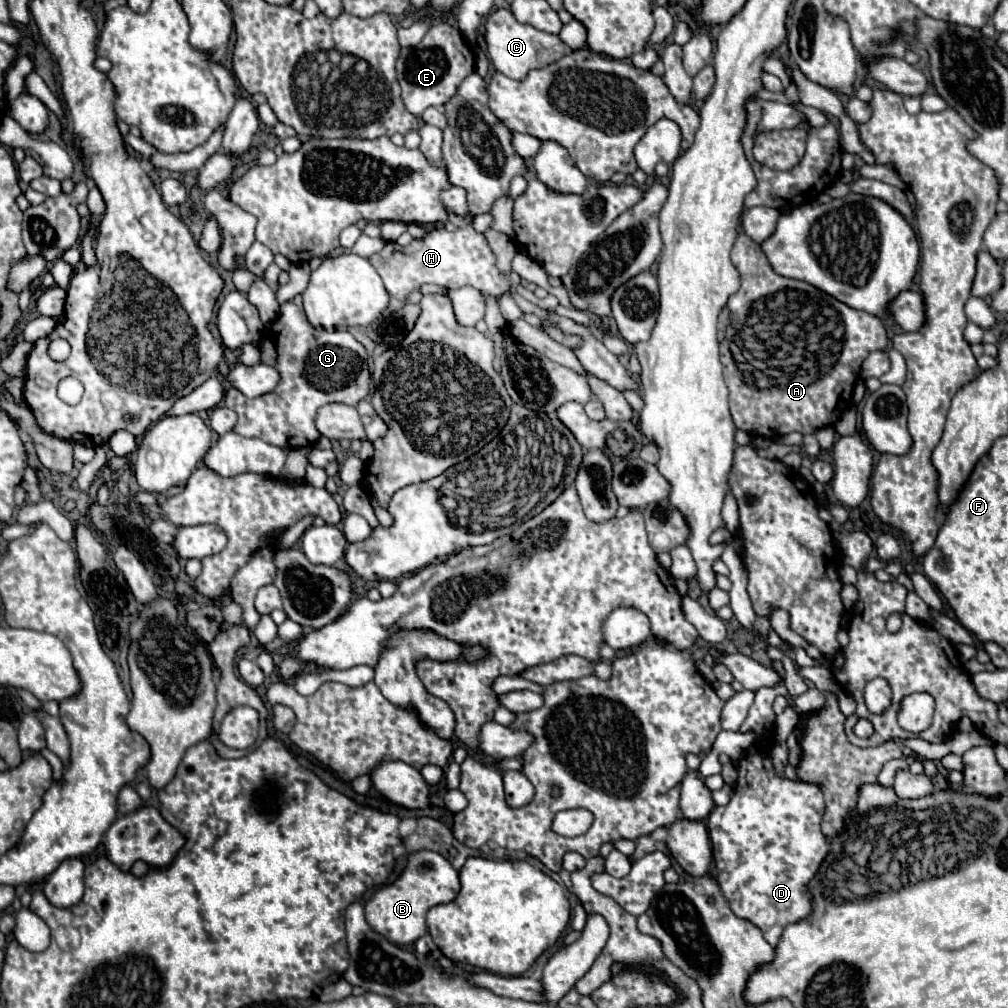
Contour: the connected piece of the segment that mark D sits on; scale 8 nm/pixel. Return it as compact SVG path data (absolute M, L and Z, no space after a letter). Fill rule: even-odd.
M758 740L752 744L746 756L738 760L738 780L730 802L726 806L716 806L706 822L712 840L716 878L724 898L738 918L750 920L762 932L774 924L786 926L810 916L812 910L810 896L806 896L806 886L828 854L826 836L820 832L820 820L824 814L824 798L820 788L816 784L778 778L770 764L770 746L772 740Z

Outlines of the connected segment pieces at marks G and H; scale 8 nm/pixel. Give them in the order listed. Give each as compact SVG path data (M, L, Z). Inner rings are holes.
M292 302L280 306L278 318L266 326L260 340L260 358L264 364L274 366L280 374L278 386L258 398L246 398L242 392L230 388L224 396L224 404L238 414L234 432L242 436L254 436L280 448L300 448L314 444L320 434L314 428L316 410L330 402L342 402L356 406L368 396L370 372L366 358L344 342L352 342L346 332L316 330L304 310Z
M454 212L448 214L448 220L456 226L454 232L430 227L424 238L412 240L408 246L398 246L396 242L386 242L384 250L370 256L376 272L384 280L390 296L398 300L406 300L412 290L418 290L422 284L438 284L444 288L462 288L472 286L482 294L492 294L500 298L506 292L514 294L514 286L520 282L520 276L512 272L512 276L502 276L496 268L496 258L486 244L484 236L472 228L470 216L458 216Z

